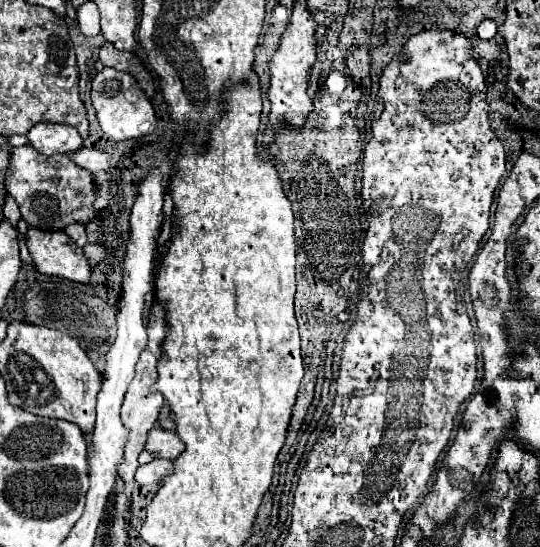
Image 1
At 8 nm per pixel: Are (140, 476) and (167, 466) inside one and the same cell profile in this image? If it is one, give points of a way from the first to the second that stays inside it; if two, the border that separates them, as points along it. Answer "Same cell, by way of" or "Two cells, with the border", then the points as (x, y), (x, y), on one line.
Same cell, by way of (148, 470)

